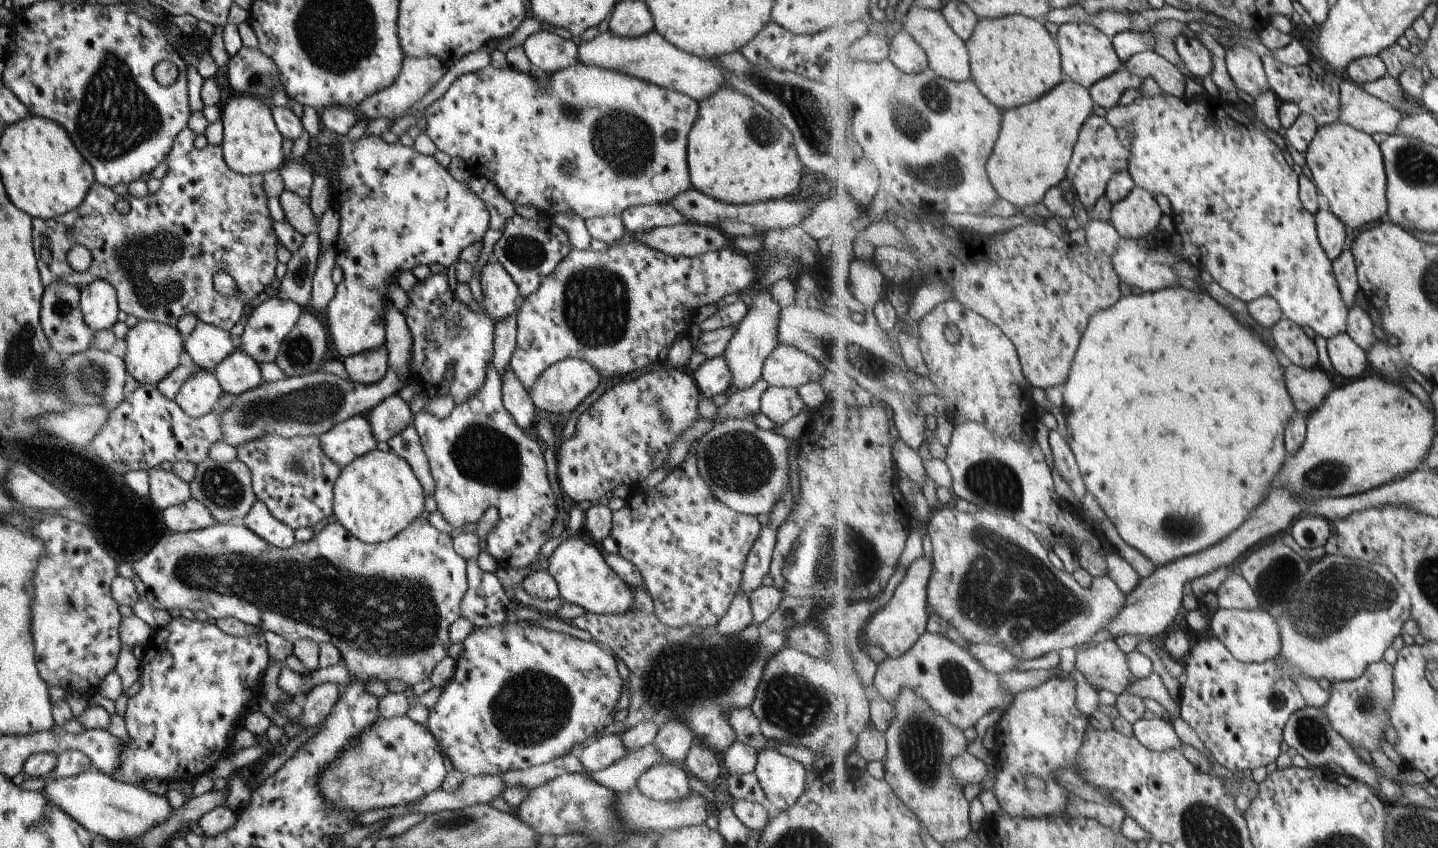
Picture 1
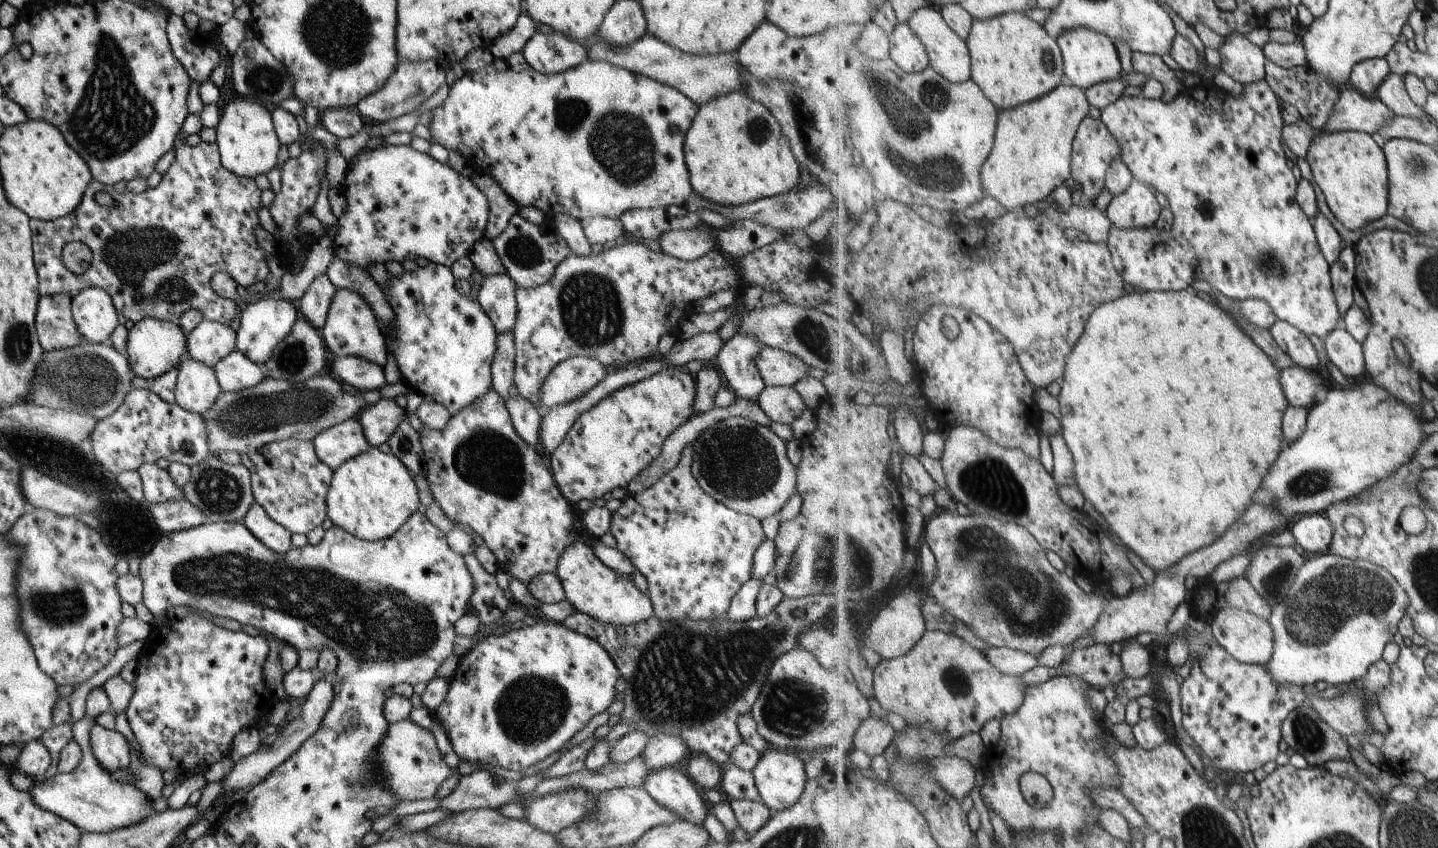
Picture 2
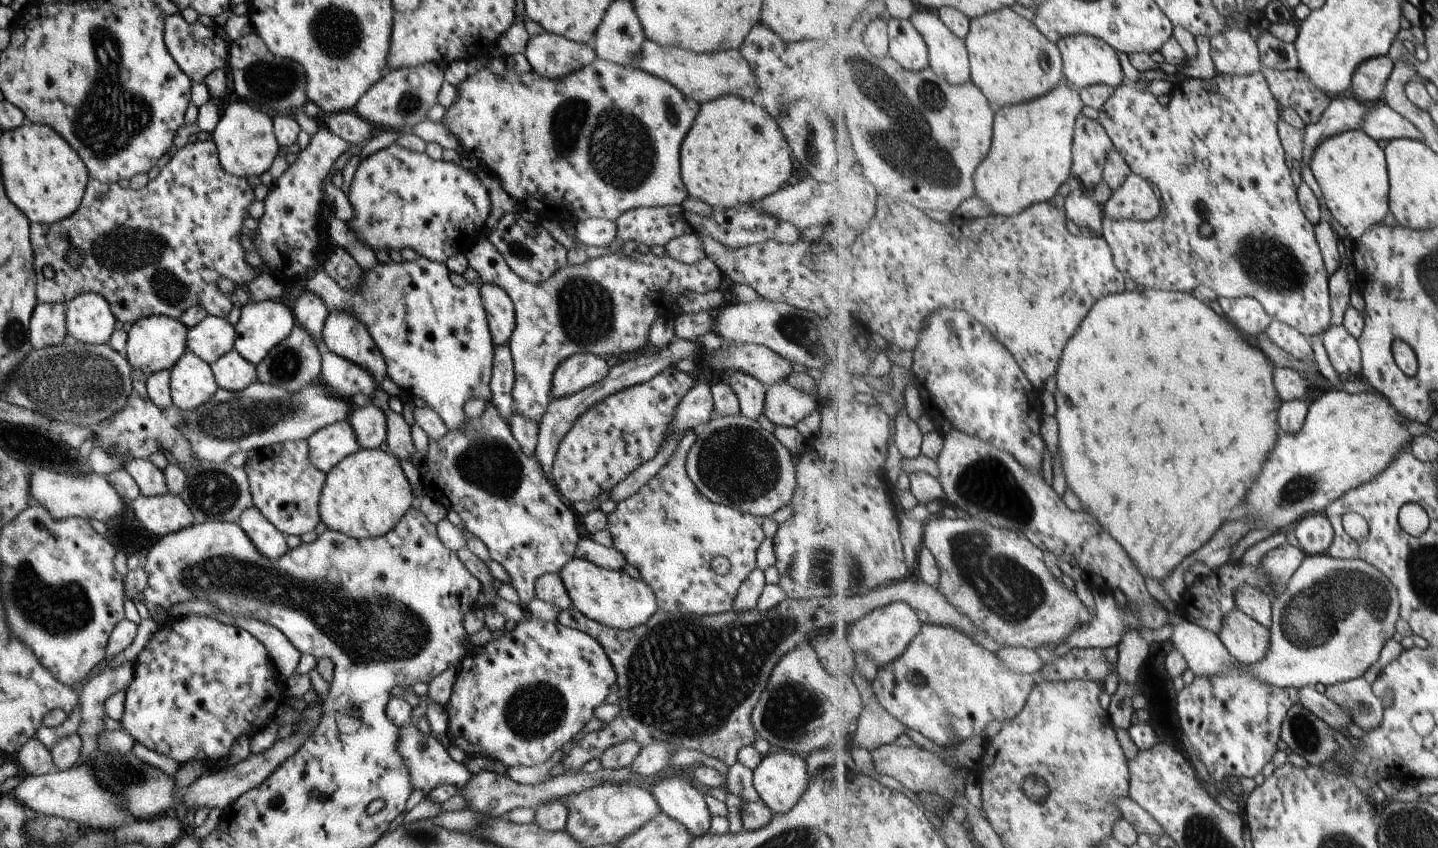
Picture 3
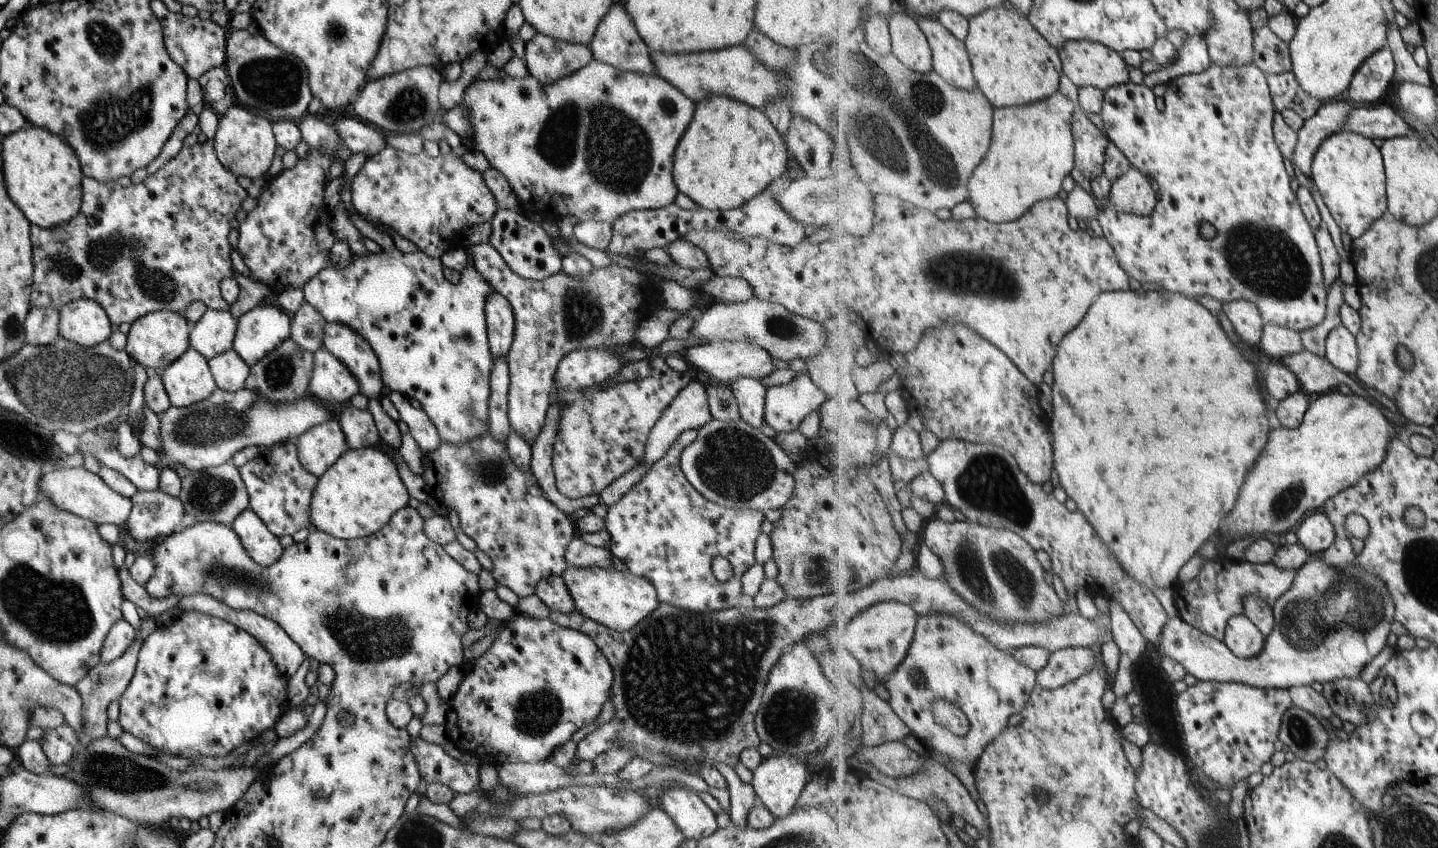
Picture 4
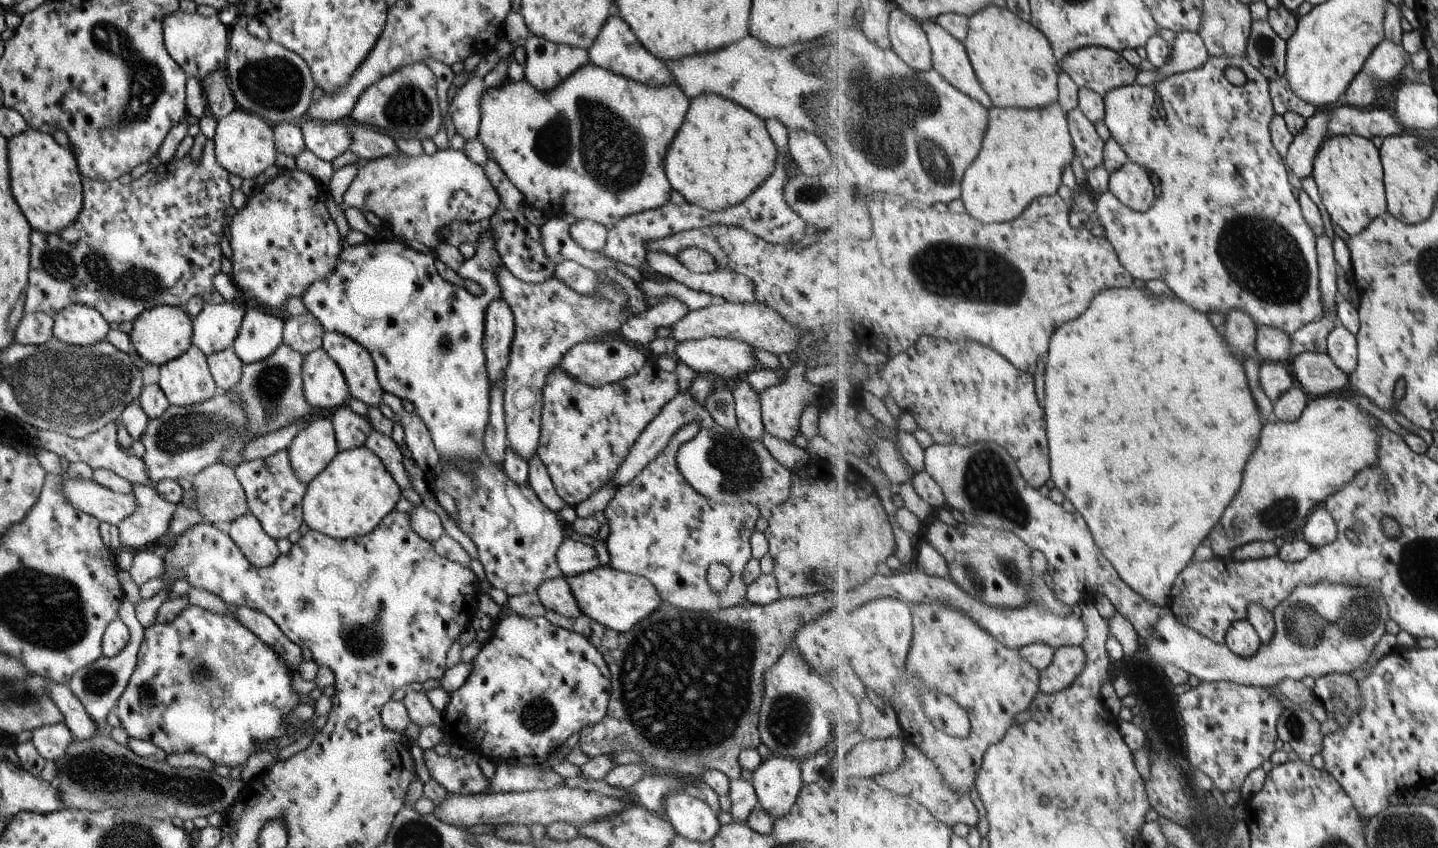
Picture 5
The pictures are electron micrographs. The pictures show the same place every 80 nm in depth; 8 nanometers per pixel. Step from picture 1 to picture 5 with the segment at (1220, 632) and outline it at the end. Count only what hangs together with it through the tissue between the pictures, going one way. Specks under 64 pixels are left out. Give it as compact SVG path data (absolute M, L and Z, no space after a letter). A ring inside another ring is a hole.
M1248 619L1235 622L1226 638L1229 649L1243 658L1256 656L1263 644L1257 630Z

